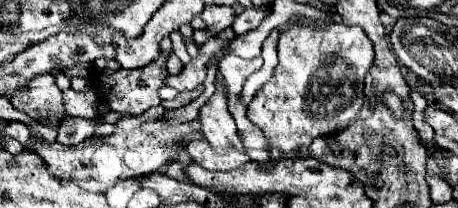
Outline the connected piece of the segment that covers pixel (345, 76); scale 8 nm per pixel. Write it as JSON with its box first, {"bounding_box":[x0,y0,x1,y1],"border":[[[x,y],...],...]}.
{"bounding_box":[248,25,374,153],"border":[[[292,25],[288,31],[280,33],[278,39],[278,65],[272,79],[262,85],[248,105],[248,119],[262,129],[268,139],[268,149],[280,149],[284,153],[298,147],[310,145],[316,137],[334,133],[340,125],[358,119],[364,107],[364,75],[372,67],[374,49],[366,33],[360,27],[348,25]]]}

